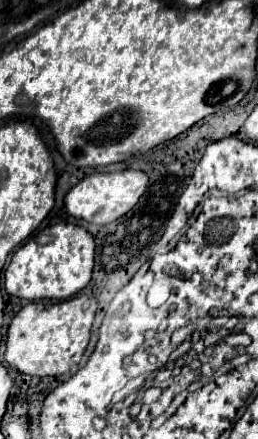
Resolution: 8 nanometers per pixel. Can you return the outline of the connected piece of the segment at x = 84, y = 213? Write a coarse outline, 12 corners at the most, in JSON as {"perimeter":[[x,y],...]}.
{"perimeter":[[144,171],[84,177],[64,197],[68,215],[108,225],[148,187]]}

